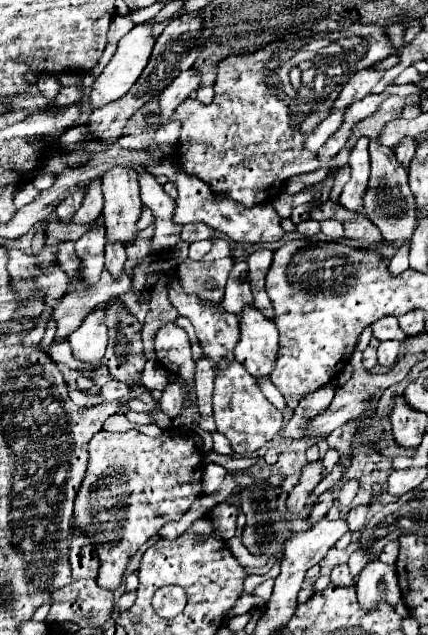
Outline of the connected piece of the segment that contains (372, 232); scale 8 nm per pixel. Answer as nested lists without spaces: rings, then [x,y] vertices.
[[[359,217],[355,221],[347,221],[347,223],[343,223],[343,227],[345,227],[345,235],[349,239],[361,239],[361,241],[369,241],[369,243],[383,241],[379,229],[365,217]]]

